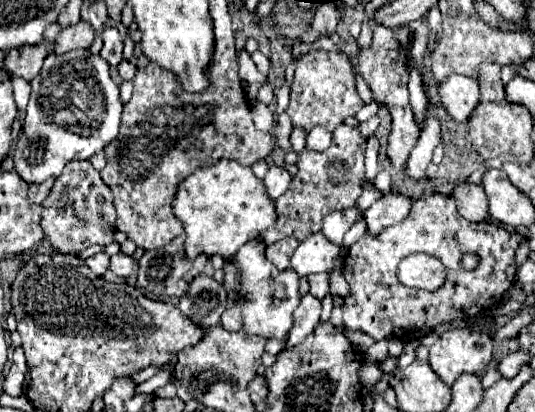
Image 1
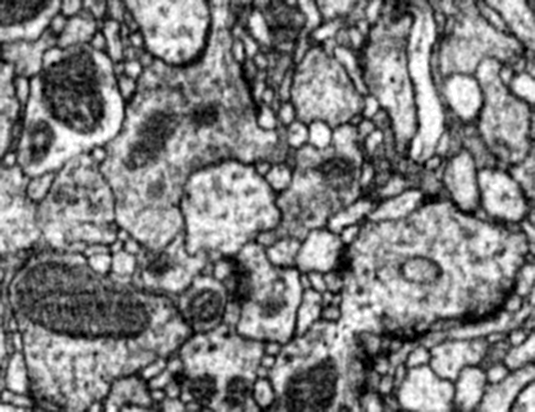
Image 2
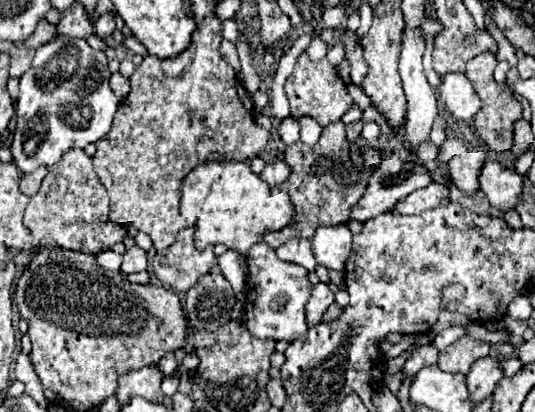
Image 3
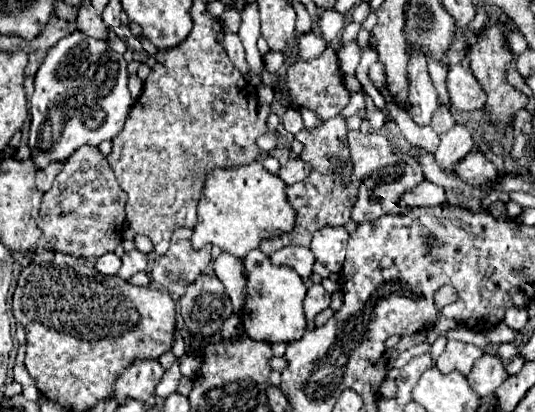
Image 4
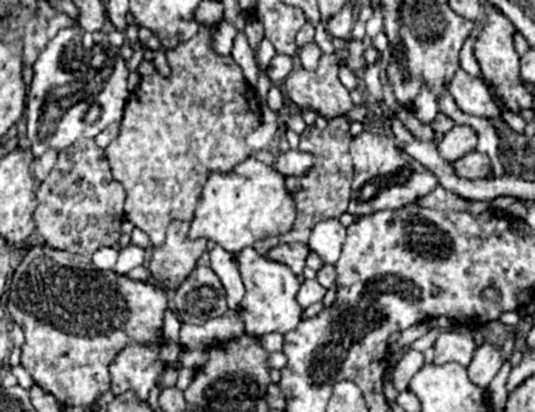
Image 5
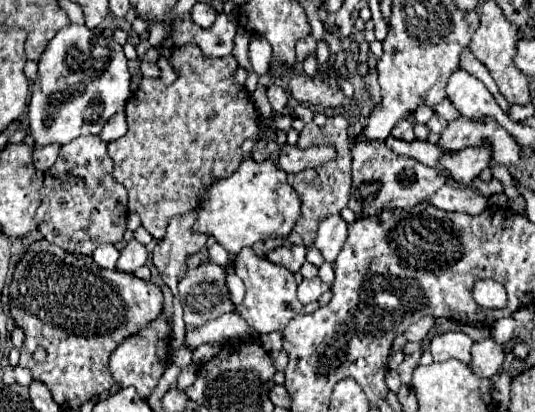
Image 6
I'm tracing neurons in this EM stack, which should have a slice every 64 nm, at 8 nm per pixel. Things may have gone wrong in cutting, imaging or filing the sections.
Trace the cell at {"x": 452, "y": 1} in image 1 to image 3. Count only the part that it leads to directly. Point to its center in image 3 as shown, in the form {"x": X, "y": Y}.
{"x": 460, "y": 41}

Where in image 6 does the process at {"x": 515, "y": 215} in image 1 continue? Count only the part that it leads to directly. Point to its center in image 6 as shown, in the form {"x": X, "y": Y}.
{"x": 467, "y": 164}

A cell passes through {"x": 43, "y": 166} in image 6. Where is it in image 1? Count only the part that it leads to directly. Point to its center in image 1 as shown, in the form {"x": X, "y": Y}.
{"x": 37, "y": 193}

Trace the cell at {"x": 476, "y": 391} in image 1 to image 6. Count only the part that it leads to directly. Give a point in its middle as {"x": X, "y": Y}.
{"x": 487, "y": 355}

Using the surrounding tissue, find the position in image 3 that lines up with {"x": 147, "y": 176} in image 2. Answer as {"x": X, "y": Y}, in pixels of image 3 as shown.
{"x": 139, "y": 177}

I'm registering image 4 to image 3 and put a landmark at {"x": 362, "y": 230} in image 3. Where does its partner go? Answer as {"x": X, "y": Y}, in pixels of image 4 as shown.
{"x": 359, "y": 235}

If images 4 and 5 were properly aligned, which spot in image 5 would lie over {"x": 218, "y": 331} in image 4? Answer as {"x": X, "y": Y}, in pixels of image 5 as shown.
{"x": 213, "y": 327}

